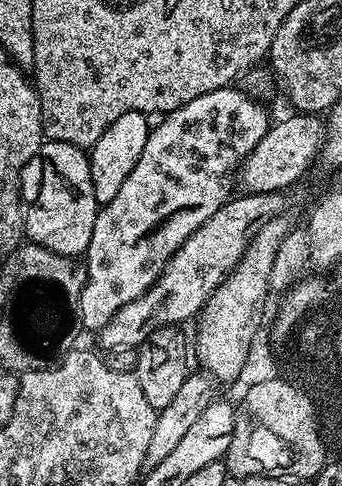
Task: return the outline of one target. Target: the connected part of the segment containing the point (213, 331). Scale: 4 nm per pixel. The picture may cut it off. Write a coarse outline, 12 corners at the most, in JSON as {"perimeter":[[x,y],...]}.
{"perimeter":[[267,220],[197,317],[198,360],[234,382],[288,231]]}

